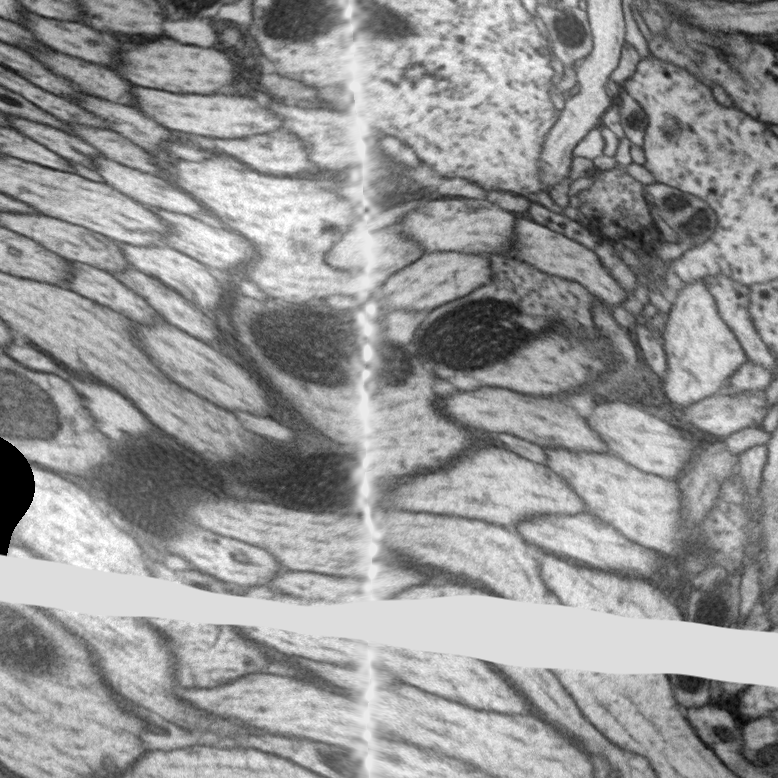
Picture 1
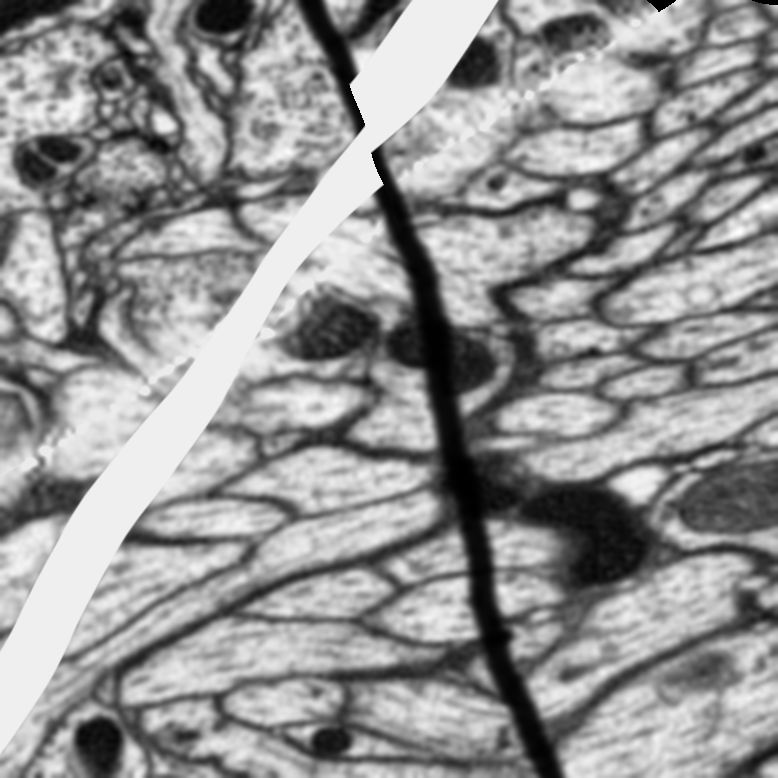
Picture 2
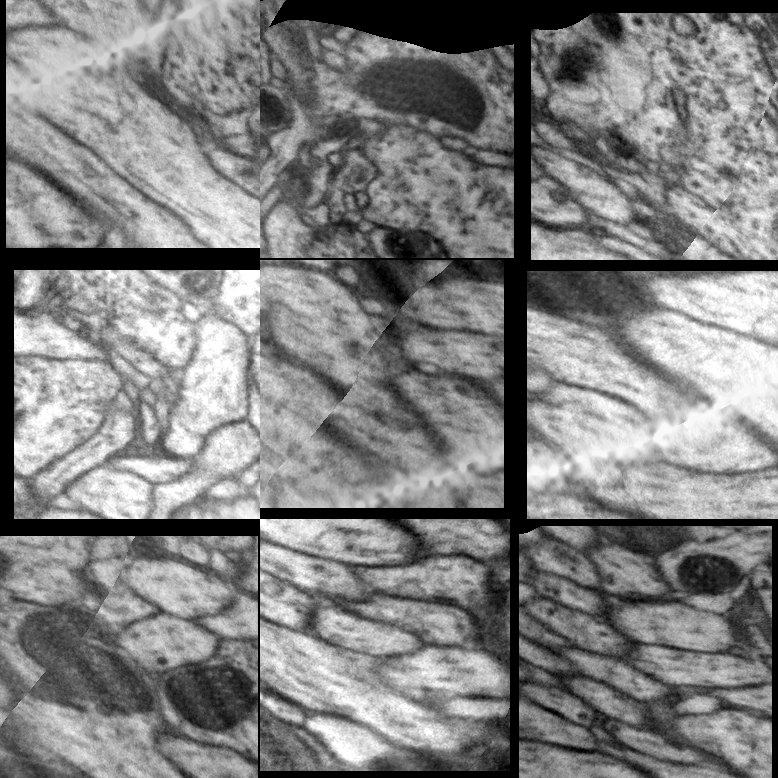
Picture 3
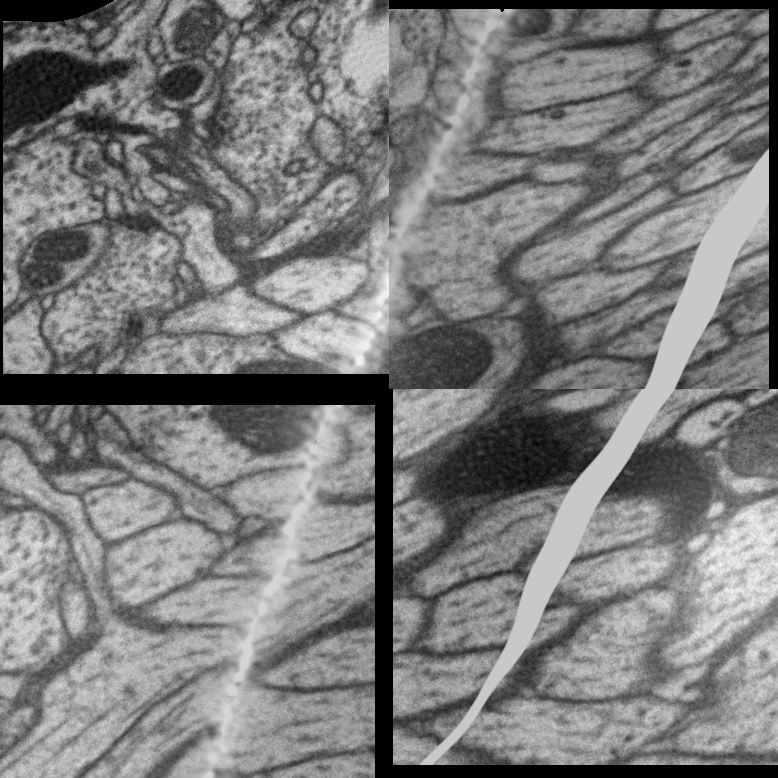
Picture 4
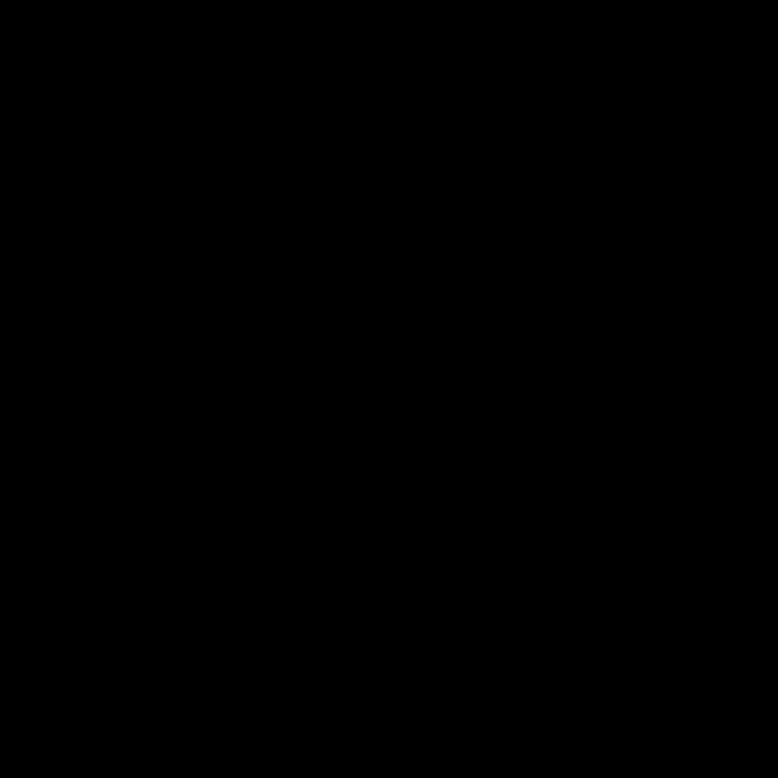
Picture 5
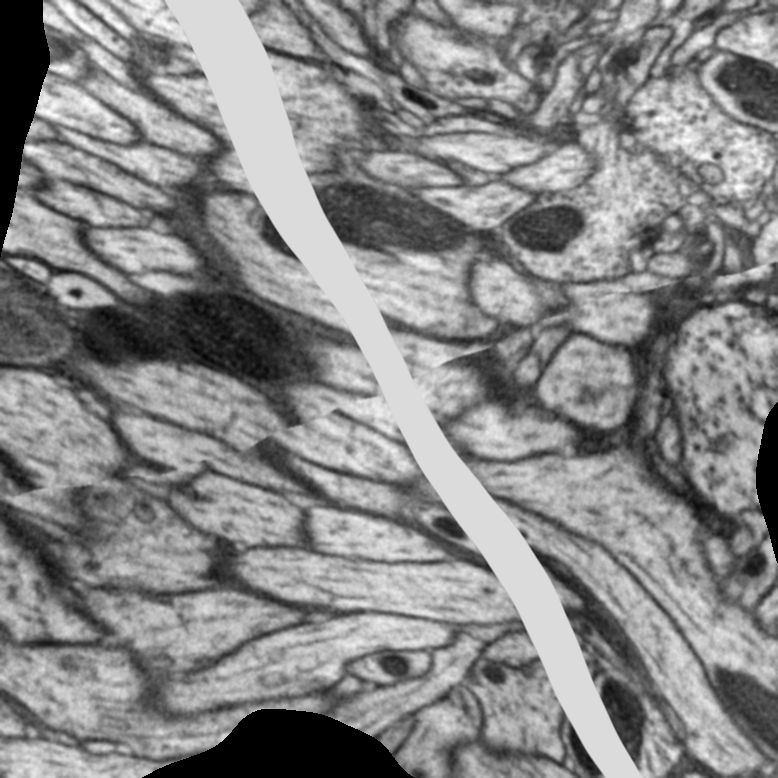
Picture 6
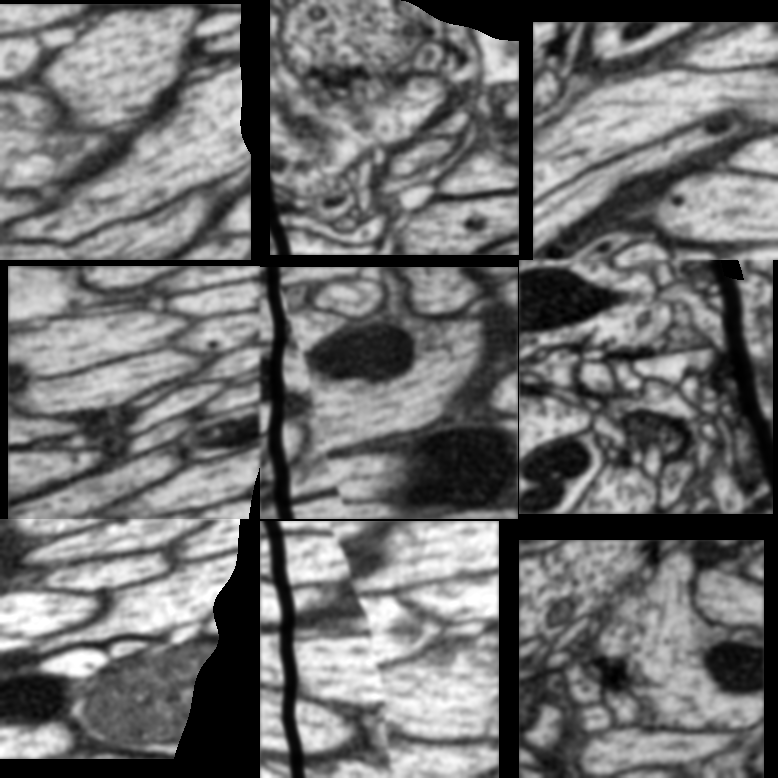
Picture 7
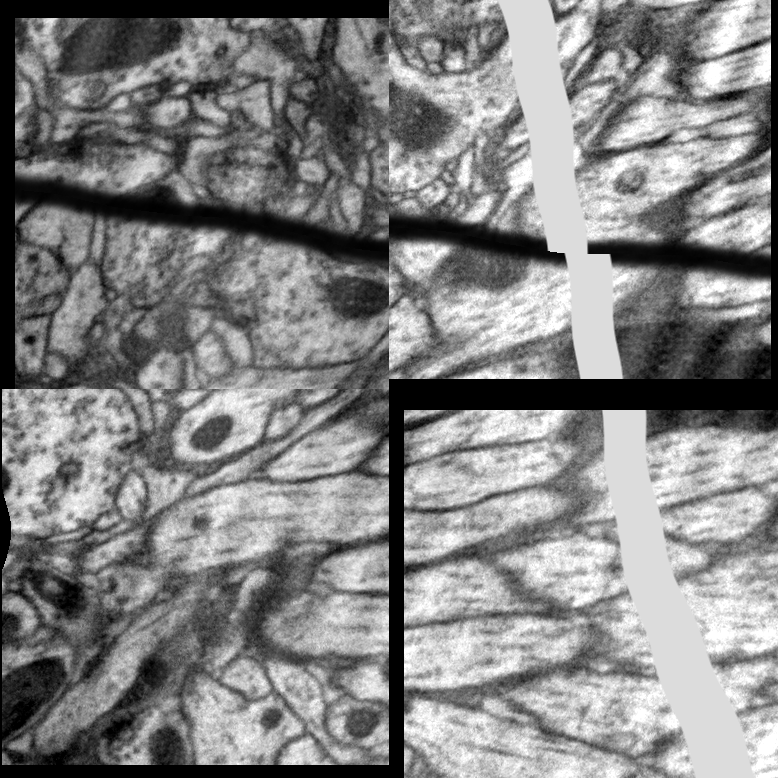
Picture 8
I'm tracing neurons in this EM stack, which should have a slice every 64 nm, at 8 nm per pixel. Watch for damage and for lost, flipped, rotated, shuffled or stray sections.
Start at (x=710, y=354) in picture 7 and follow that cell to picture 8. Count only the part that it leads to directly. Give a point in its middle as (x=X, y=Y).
(x=257, y=103)

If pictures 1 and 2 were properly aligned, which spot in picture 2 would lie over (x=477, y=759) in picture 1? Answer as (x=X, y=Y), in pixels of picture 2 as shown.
(x=258, y=665)

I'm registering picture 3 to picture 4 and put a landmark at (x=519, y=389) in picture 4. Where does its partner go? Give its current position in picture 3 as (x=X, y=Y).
(x=13, y=697)

